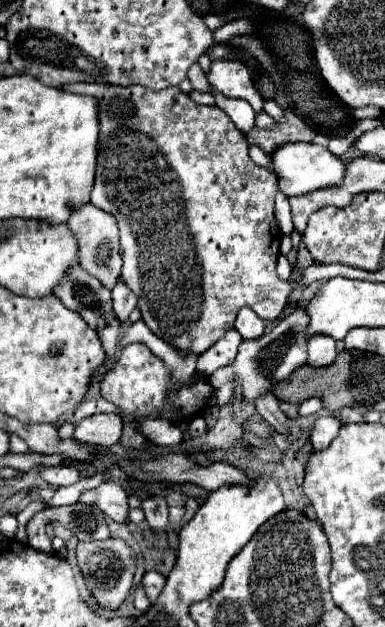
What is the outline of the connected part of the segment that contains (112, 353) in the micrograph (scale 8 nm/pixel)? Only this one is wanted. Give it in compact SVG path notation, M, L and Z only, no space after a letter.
M78 267L76 271L72 271L72 275L66 279L64 285L60 285L60 291L56 293L56 297L72 311L80 313L80 317L88 323L88 327L96 329L100 341L102 341L102 349L104 349L104 361L96 367L96 371L92 373L92 381L102 381L102 377L112 369L112 363L116 359L116 351L118 351L118 343L122 337L122 323L118 321L114 309L112 309L112 299L110 299L110 291L98 283L96 277L88 275L82 267Z

